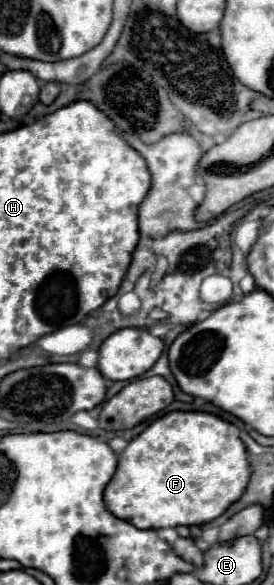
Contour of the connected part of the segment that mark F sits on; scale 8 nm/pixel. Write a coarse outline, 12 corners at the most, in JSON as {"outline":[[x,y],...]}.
{"outline":[[152,421],[106,507],[138,529],[204,525],[250,479],[236,425]]}

